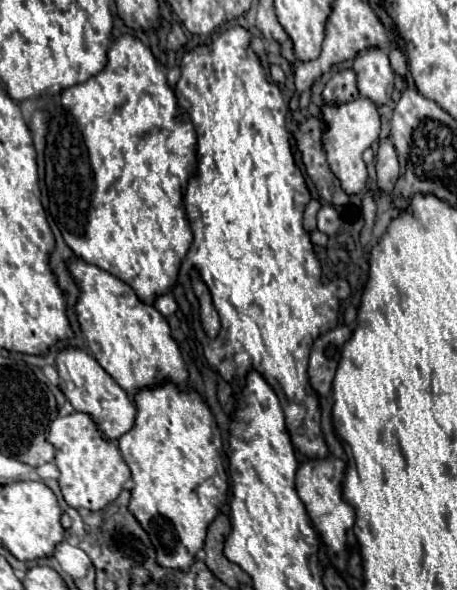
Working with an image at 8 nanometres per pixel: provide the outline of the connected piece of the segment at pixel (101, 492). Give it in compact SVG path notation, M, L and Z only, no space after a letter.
M73 413L67 417L57 417L51 423L47 441L55 447L55 465L59 469L59 487L61 493L73 509L99 511L111 501L115 501L123 489L123 483L131 477L129 467L125 465L117 443L107 441L95 429L93 421L85 413Z

